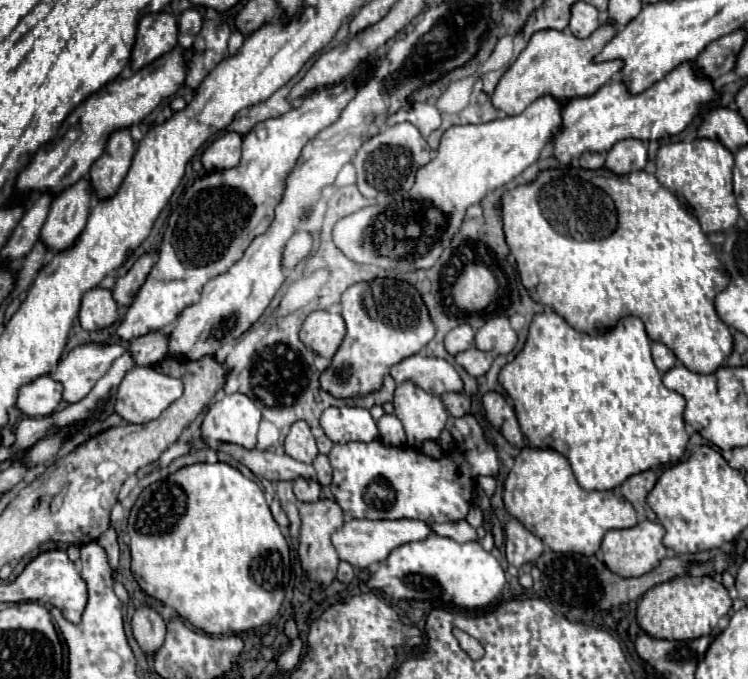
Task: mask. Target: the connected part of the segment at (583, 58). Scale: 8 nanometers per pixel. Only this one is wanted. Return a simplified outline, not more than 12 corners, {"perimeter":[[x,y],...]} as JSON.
{"perimeter":[[618,25],[586,39],[536,31],[502,75],[494,107],[518,115],[542,95],[596,93],[620,59],[594,61]]}

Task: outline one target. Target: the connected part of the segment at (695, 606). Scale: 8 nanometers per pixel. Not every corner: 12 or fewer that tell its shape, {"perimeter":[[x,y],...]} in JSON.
{"perimeter":[[712,577],[648,589],[638,625],[656,639],[710,635],[732,609]]}

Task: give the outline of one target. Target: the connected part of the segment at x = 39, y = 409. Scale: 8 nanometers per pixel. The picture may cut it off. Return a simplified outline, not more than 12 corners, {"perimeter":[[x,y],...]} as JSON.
{"perimeter":[[51,374],[22,387],[18,409],[50,415],[62,401],[62,383]]}

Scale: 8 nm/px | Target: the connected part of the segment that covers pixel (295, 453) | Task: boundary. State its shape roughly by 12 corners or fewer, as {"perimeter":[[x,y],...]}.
{"perimeter":[[306,421],[292,423],[284,439],[290,457],[312,463],[318,447]]}

